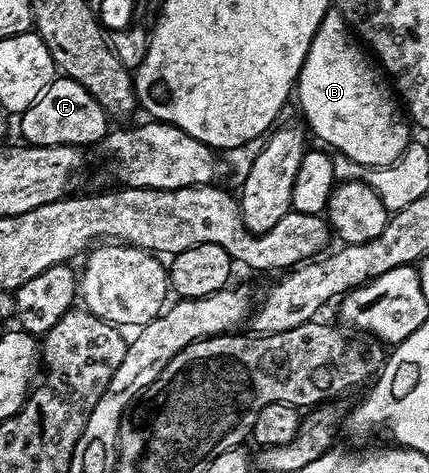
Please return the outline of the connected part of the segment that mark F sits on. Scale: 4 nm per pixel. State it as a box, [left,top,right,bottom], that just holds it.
[19,75,111,147]

